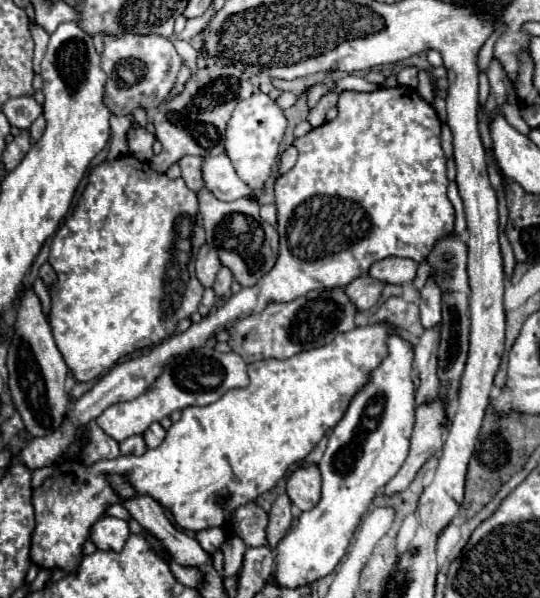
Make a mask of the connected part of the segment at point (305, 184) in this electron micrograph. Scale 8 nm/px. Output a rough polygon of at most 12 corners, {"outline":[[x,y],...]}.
{"outline":[[339,93],[275,181],[279,257],[149,353],[117,363],[19,453],[77,427],[269,303],[421,263],[453,231],[433,105]]}

